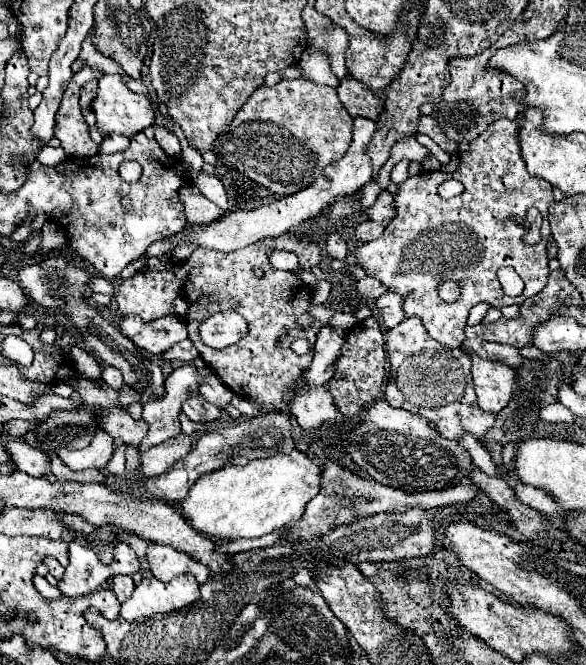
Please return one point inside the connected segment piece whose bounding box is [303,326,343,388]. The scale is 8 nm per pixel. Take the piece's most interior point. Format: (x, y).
(328, 345)

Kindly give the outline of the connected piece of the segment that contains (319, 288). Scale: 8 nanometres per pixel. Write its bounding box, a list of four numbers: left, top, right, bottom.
[312,280,331,304]

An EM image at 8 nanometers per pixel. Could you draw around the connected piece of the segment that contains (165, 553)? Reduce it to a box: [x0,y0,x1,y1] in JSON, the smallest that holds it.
[147,544,209,584]

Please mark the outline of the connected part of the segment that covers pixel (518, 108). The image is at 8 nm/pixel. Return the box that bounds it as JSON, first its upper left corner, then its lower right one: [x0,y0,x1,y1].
[431,50,525,144]

